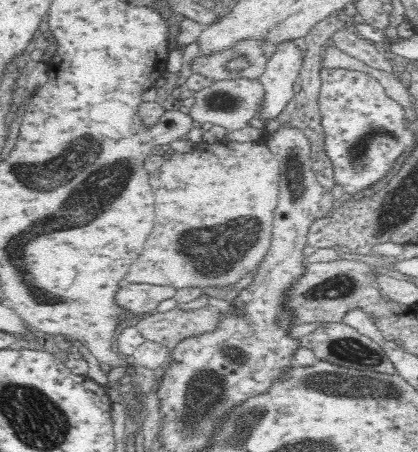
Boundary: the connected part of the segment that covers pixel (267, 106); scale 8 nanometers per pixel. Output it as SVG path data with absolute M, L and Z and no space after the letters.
M292 42L278 44L276 53L268 60L265 71L259 76L264 88L264 98L255 118L268 125L295 98L295 82L303 70L304 60L298 47Z

